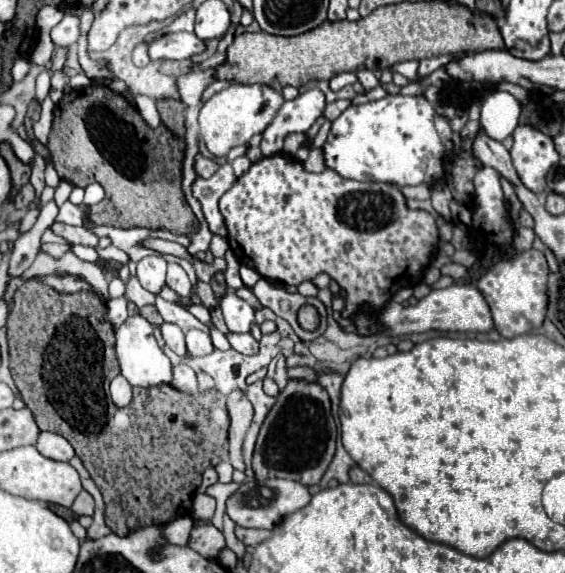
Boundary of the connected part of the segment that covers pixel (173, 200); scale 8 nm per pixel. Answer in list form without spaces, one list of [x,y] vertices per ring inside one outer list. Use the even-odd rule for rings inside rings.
[[[93,83],[85,89],[73,89],[69,93],[65,93],[65,97],[55,105],[55,119],[53,119],[53,127],[51,127],[51,133],[49,133],[49,151],[53,155],[53,163],[55,163],[55,169],[59,173],[61,179],[69,181],[71,185],[77,185],[77,187],[87,187],[89,183],[97,181],[101,183],[101,187],[105,189],[105,199],[97,205],[91,207],[91,221],[97,223],[97,225],[111,225],[111,227],[121,227],[121,229],[131,229],[133,225],[141,225],[141,227],[147,227],[147,229],[169,229],[171,233],[179,233],[179,235],[191,235],[199,229],[199,223],[191,211],[191,207],[187,205],[183,193],[181,193],[181,159],[183,159],[183,149],[185,149],[185,143],[183,139],[177,139],[165,125],[157,127],[157,129],[149,129],[149,125],[143,121],[143,117],[139,115],[139,111],[129,105],[121,95],[117,95],[115,91],[111,91],[107,85],[101,85],[101,83]]]

